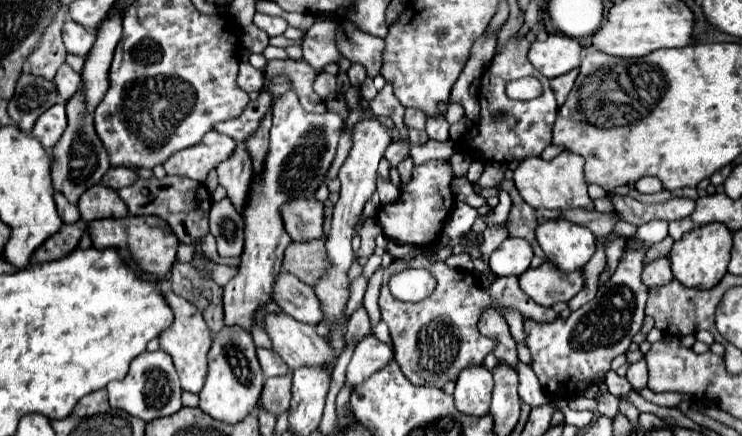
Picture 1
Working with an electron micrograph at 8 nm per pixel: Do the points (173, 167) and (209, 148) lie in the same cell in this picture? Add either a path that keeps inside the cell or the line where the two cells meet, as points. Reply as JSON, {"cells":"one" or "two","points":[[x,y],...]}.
{"cells":"one","points":[[191,158]]}

